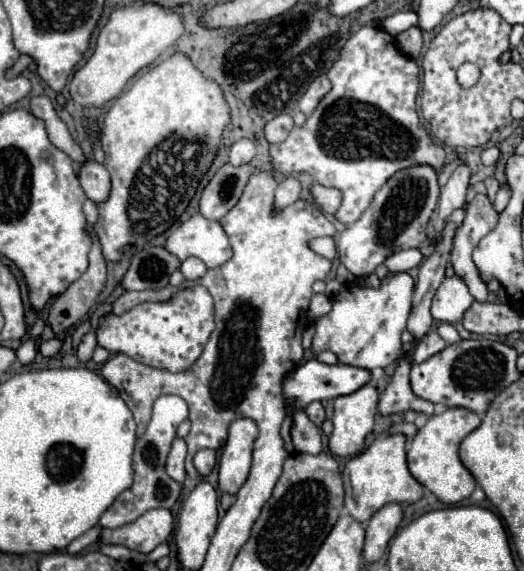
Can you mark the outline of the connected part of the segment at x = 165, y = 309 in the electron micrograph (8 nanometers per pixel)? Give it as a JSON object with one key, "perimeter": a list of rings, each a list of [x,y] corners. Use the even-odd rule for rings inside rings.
{"perimeter":[[[196,285],[178,291],[166,303],[140,303],[124,315],[108,313],[100,319],[96,331],[98,345],[110,353],[124,353],[138,363],[168,371],[188,369],[204,351],[204,345],[214,331],[214,303],[208,289]]]}

